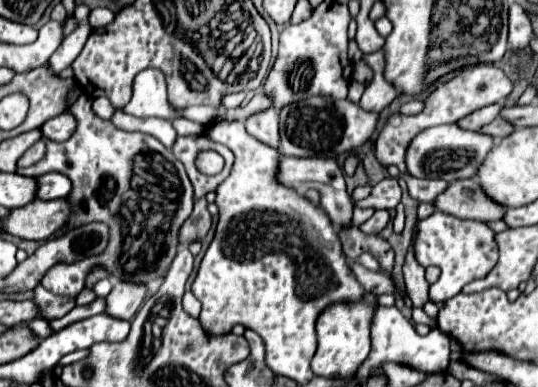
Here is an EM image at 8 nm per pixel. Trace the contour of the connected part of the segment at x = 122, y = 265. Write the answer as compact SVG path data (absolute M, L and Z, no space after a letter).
M79 96L69 106L69 114L77 120L77 128L69 142L47 140L43 160L31 168L19 168L17 174L39 176L41 170L57 170L65 174L73 188L67 196L71 214L61 232L91 222L105 222L109 226L109 244L101 254L71 264L55 264L47 270L41 284L53 294L77 296L85 288L85 278L95 266L105 268L111 278L119 276L131 284L149 284L169 270L177 254L179 230L191 216L195 204L193 186L185 168L157 138L119 130L113 122L99 118L91 110L89 96Z

